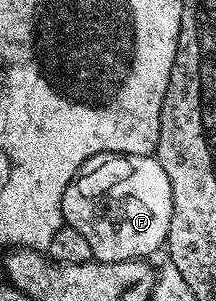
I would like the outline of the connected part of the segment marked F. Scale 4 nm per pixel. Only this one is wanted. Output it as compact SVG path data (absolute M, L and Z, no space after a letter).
M103 153L86 159L78 175L64 189L62 218L65 226L77 229L92 245L94 259L100 263L115 263L129 259L146 259L153 251L163 250L172 221L172 185L168 173L154 155L116 155Z

